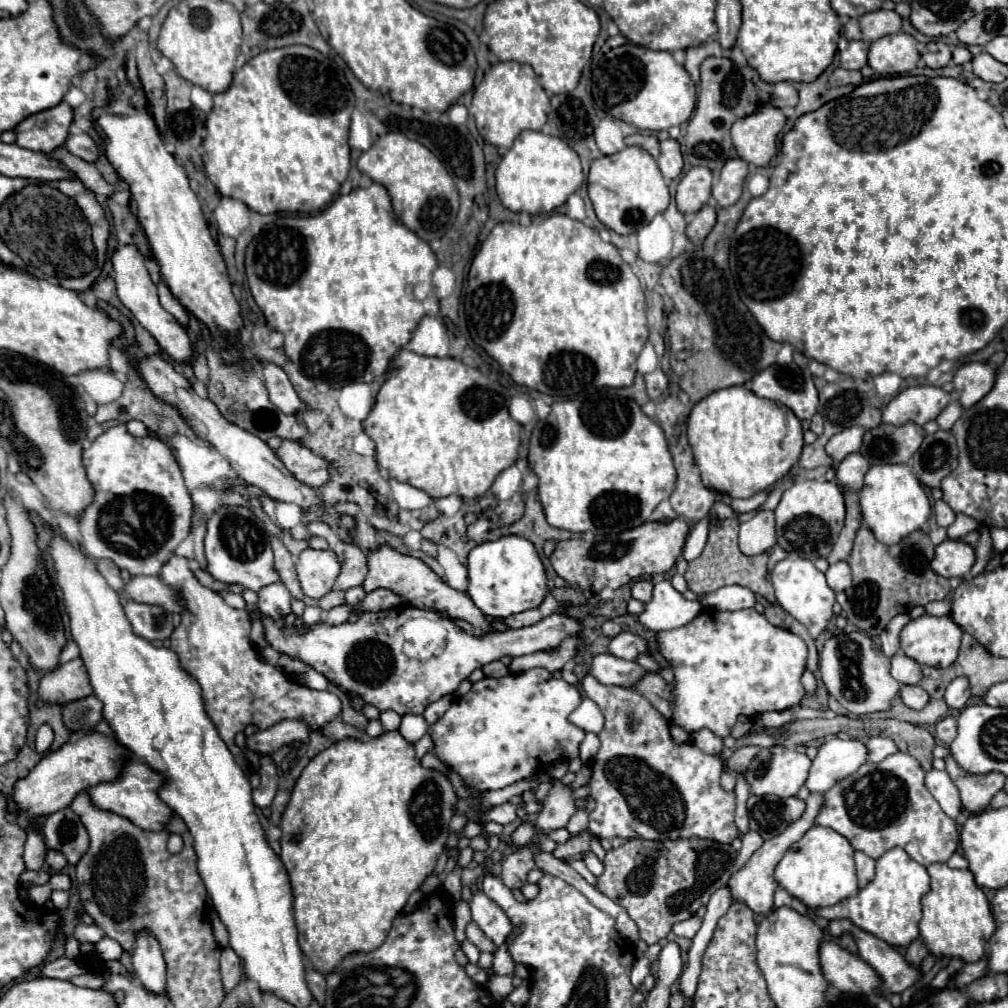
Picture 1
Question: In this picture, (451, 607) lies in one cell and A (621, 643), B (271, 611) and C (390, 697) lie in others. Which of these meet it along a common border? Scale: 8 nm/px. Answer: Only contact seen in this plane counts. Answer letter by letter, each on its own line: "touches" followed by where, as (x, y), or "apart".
A: apart
B: apart
C: touches (448, 618)

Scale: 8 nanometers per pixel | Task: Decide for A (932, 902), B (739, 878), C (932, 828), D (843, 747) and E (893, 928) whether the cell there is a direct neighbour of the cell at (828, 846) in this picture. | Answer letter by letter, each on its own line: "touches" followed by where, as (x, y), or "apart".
A: apart
B: touches (784, 854)
C: touches (839, 833)
D: apart
E: touches (838, 902)

